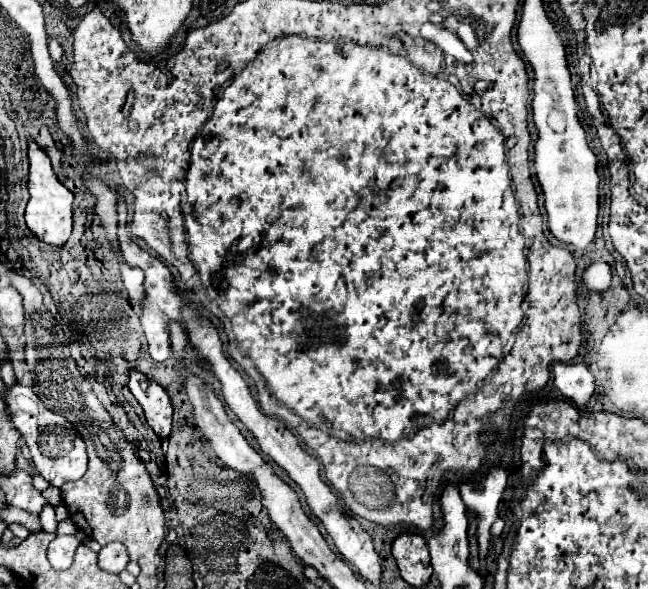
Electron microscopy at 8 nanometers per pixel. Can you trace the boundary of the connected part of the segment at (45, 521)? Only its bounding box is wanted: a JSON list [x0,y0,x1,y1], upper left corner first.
[39,506,57,533]

